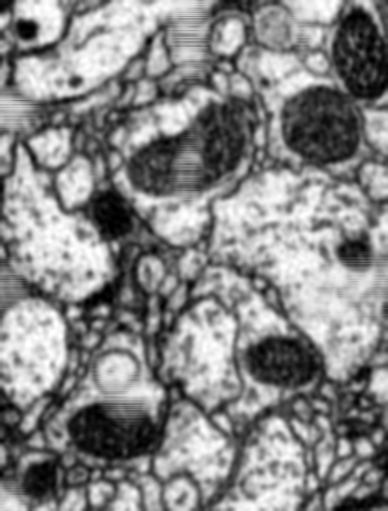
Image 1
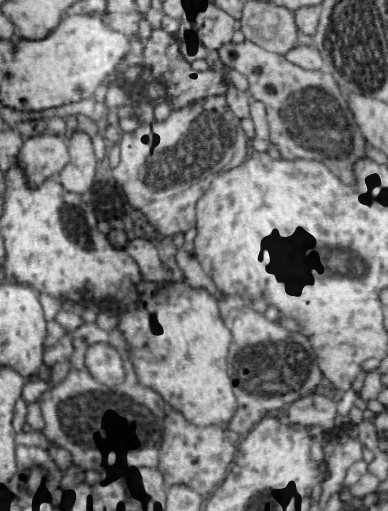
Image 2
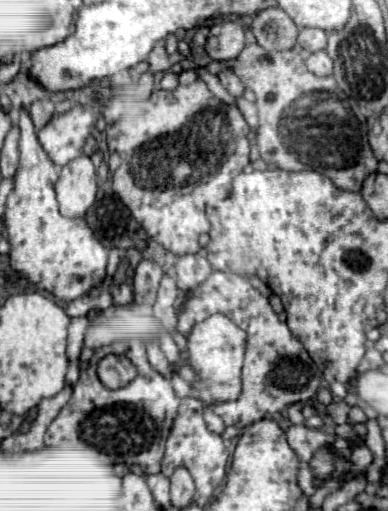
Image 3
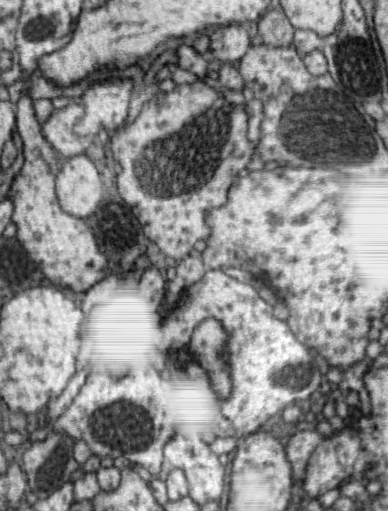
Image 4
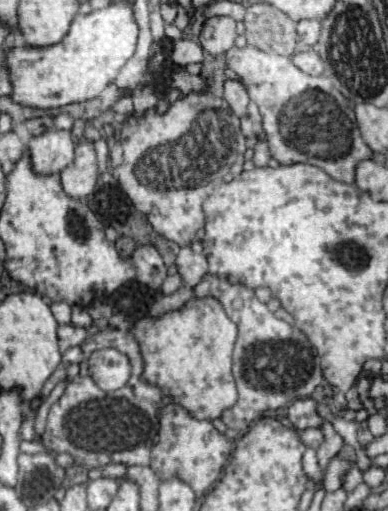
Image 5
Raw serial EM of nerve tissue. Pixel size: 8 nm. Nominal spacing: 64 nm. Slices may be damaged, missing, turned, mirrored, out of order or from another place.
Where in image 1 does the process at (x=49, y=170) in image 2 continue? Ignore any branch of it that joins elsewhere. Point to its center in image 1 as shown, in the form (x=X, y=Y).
(x=51, y=150)

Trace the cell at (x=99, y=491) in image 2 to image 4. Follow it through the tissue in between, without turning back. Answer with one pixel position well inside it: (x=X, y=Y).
(x=109, y=479)

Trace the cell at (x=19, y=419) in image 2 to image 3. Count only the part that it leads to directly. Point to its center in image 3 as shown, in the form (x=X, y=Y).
(x=26, y=356)

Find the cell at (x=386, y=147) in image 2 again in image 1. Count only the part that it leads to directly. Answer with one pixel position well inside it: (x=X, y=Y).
(x=387, y=133)

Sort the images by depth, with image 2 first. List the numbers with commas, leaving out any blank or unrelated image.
2, 5, 1, 3, 4

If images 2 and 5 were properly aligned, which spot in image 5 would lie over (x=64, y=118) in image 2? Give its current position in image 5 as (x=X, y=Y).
(x=69, y=119)

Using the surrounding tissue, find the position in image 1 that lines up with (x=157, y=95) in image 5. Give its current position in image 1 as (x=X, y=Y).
(x=158, y=95)

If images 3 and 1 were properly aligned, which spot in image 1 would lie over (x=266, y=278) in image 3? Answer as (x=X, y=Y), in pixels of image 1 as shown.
(x=262, y=268)

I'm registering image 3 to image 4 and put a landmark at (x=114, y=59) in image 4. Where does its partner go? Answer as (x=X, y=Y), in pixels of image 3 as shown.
(x=116, y=57)

